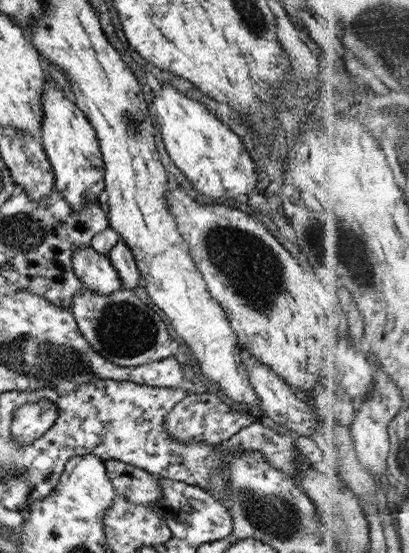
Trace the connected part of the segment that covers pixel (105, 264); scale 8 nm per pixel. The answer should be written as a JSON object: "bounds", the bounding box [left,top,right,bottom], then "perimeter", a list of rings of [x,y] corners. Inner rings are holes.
{"bounds":[71,244,121,294],"perimeter":[[[90,244],[74,246],[71,263],[74,275],[82,282],[82,286],[92,289],[96,294],[111,294],[121,285],[109,259],[97,254]]]}

